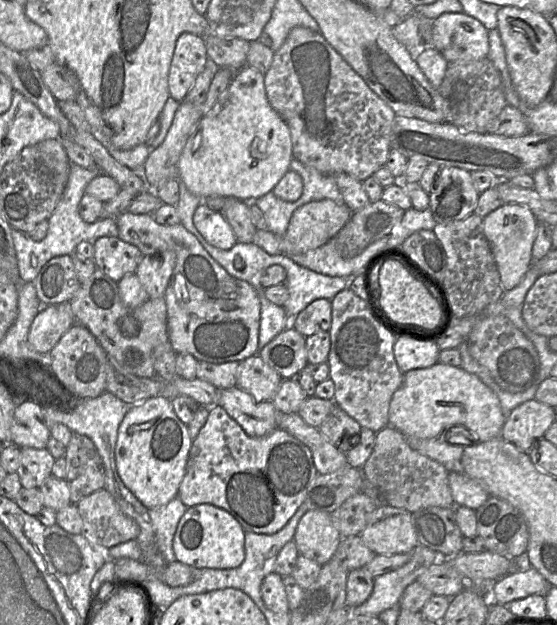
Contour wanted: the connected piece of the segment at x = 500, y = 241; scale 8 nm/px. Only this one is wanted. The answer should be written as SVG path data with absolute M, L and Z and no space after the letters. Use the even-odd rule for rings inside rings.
M505 203L483 218L483 231L488 240L505 291L515 288L533 264L532 248L539 221L531 210L522 204Z

